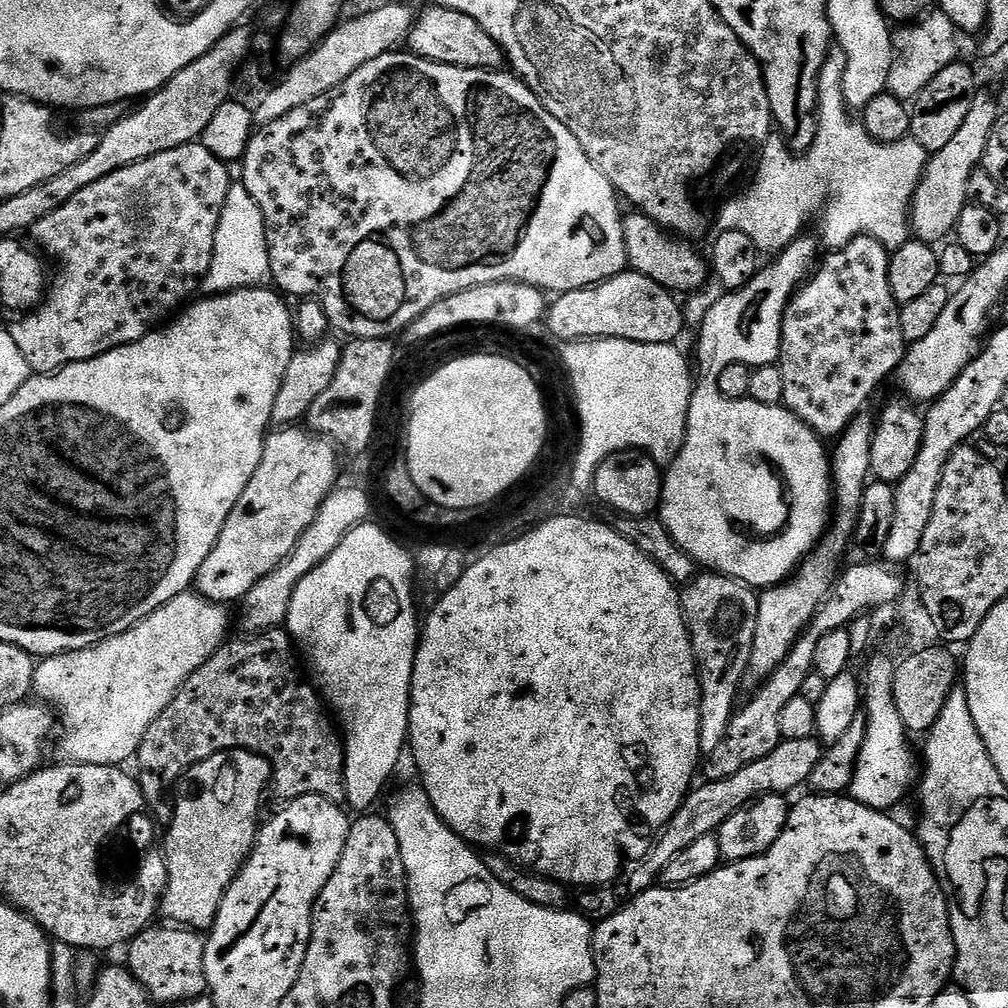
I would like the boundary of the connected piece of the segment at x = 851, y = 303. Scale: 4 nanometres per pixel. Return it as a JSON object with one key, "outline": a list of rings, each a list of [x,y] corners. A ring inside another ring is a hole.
{"outline":[[[859,236],[854,238],[845,248],[838,248],[827,253],[828,257],[819,261],[818,267],[808,277],[807,281],[796,290],[792,301],[788,303],[788,309],[784,315],[784,321],[780,327],[782,342],[780,343],[780,358],[778,367],[782,374],[782,390],[784,391],[783,407],[789,408],[791,412],[800,419],[810,430],[814,430],[821,438],[838,438],[851,425],[857,416],[865,411],[868,399],[876,392],[876,387],[884,379],[891,377],[896,369],[904,361],[906,345],[902,338],[902,326],[900,325],[900,305],[896,303],[894,294],[890,294],[890,278],[888,277],[889,249],[882,246],[872,236]]]}

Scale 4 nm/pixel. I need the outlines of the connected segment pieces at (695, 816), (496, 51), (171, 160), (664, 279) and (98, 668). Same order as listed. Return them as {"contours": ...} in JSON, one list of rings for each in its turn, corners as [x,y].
{"contours":[[[[798,738],[797,740],[781,740],[780,745],[766,758],[758,762],[750,762],[750,766],[738,770],[738,774],[730,774],[730,778],[709,780],[693,787],[688,797],[680,803],[680,808],[672,815],[668,827],[657,835],[653,845],[648,849],[647,856],[633,863],[624,875],[610,884],[597,886],[591,890],[581,891],[580,897],[575,897],[574,908],[590,922],[599,922],[629,904],[635,896],[641,896],[661,879],[663,870],[670,861],[678,858],[686,846],[698,842],[698,838],[706,838],[719,833],[723,824],[732,817],[739,808],[762,797],[777,794],[789,794],[795,788],[804,788],[810,774],[814,774],[814,766],[818,766],[822,755],[822,744],[816,738]]],[[[429,6],[424,13],[417,15],[408,35],[407,47],[423,60],[433,60],[439,64],[449,64],[459,68],[491,68],[499,69],[505,63],[504,51],[482,30],[474,18],[466,18],[466,14],[458,14],[458,10],[446,10]]],[[[201,142],[183,144],[174,150],[154,154],[142,162],[134,162],[122,170],[114,170],[114,174],[106,174],[106,178],[98,178],[98,182],[86,186],[86,190],[78,190],[78,194],[74,194],[74,198],[70,198],[70,202],[66,202],[66,206],[58,206],[58,210],[54,210],[54,214],[46,214],[46,218],[42,218],[42,222],[38,222],[30,229],[30,237],[32,236],[33,240],[31,243],[45,257],[56,256],[56,264],[61,268],[61,272],[57,276],[55,273],[54,283],[49,287],[46,299],[37,304],[35,308],[23,313],[19,318],[13,319],[16,321],[10,324],[14,342],[18,346],[18,350],[22,350],[33,374],[58,372],[67,364],[93,360],[124,344],[138,342],[157,326],[163,325],[177,309],[187,305],[197,295],[197,293],[195,294],[196,288],[198,292],[214,258],[214,234],[218,230],[218,222],[222,218],[222,206],[226,206],[226,194],[230,183],[228,170],[230,170],[229,165],[215,157]]],[[[632,210],[629,213],[623,217],[628,268],[641,272],[673,294],[691,294],[703,288],[710,279],[709,261],[705,257],[703,260],[687,239],[674,238],[673,233],[661,228],[644,212]]],[[[189,590],[170,598],[170,602],[122,634],[101,640],[91,648],[41,659],[36,665],[34,692],[41,701],[58,709],[59,723],[60,720],[64,723],[64,737],[60,740],[60,752],[64,756],[61,757],[73,764],[127,765],[127,760],[131,761],[142,746],[142,738],[146,738],[146,730],[150,730],[154,718],[170,706],[186,678],[190,678],[190,674],[194,674],[194,670],[198,670],[198,666],[209,660],[229,639],[228,612],[225,605],[214,604],[199,592]]]]}

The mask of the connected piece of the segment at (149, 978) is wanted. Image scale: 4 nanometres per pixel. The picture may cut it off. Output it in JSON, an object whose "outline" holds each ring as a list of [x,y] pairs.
{"outline":[[[149,926],[127,945],[126,967],[157,1005],[179,1005],[182,1000],[197,1000],[208,992],[204,965],[205,937],[183,926]]]}

